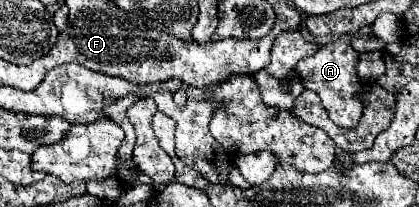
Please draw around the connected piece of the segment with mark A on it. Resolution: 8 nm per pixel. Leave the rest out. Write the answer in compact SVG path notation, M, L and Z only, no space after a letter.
M336 40L336 42L326 44L314 56L300 62L300 66L296 68L296 70L300 70L300 76L304 78L306 88L320 94L322 104L324 104L330 120L346 130L356 128L362 116L362 104L358 102L356 94L360 92L364 82L356 74L356 68L354 68L356 58L358 58L358 52L352 50L348 40Z

